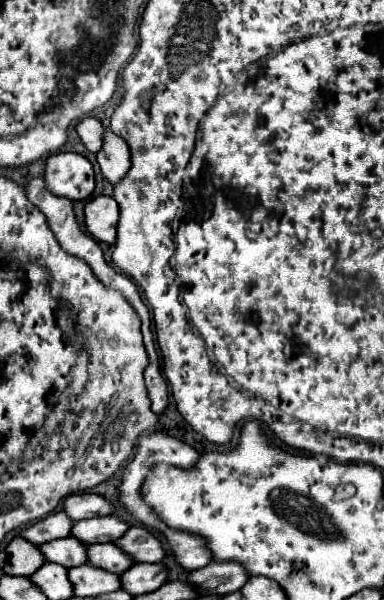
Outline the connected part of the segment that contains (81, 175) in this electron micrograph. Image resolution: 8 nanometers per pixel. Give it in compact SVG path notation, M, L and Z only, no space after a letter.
M56 153L46 161L46 187L56 197L70 201L88 199L94 191L94 167L78 153Z

